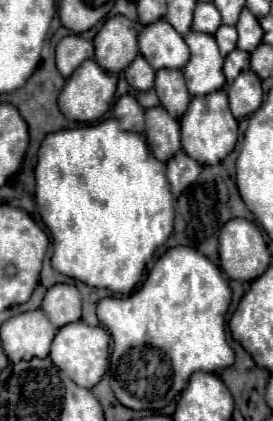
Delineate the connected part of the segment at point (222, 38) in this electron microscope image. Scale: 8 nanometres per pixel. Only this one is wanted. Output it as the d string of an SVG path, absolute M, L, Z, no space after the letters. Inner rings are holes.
M222 25L216 33L214 33L214 39L222 51L222 57L226 57L230 51L236 49L236 41L238 41L238 33L236 33L236 27L230 27L230 25Z

